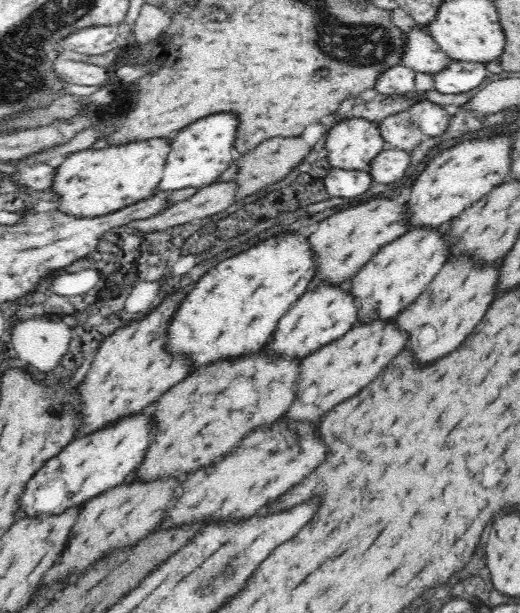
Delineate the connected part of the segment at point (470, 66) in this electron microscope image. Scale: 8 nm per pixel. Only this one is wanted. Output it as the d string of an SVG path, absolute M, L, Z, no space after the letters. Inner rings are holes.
M451 60L451 63L432 75L437 93L459 94L478 88L489 75L483 63L467 63Z

